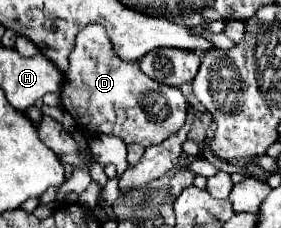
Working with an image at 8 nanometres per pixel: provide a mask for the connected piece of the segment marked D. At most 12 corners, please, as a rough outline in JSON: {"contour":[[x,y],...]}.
{"contour":[[79,31],[61,105],[89,131],[163,143],[187,119],[177,87]]}

